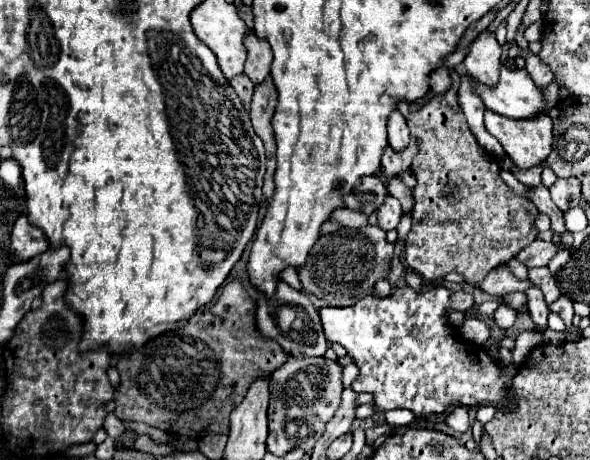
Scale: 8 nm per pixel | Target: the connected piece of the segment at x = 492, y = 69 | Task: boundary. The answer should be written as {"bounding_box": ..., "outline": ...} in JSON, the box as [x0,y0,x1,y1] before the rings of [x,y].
{"bounding_box":[464,31,502,87],"outline":[[[482,31],[478,39],[470,45],[470,53],[464,59],[464,69],[478,83],[494,87],[498,83],[500,57],[502,47],[498,45],[496,35],[490,31]]]}

